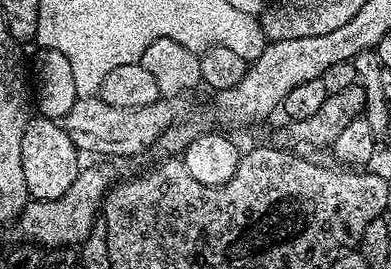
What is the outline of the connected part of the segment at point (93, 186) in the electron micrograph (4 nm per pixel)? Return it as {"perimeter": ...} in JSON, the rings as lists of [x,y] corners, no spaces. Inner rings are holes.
{"perimeter":[[[89,166],[80,171],[75,180],[75,184],[71,184],[71,188],[67,188],[67,192],[63,192],[63,196],[59,196],[55,200],[43,200],[42,202],[30,200],[20,212],[19,223],[21,222],[22,239],[35,242],[42,248],[73,248],[76,242],[81,242],[93,230],[93,213],[98,213],[99,207],[102,205],[103,199],[111,185],[109,179],[109,170],[105,166]]]}

